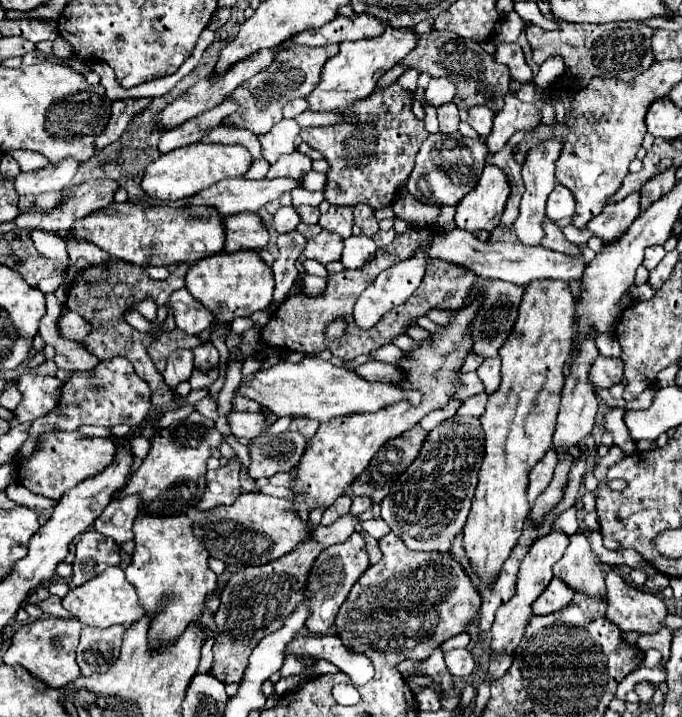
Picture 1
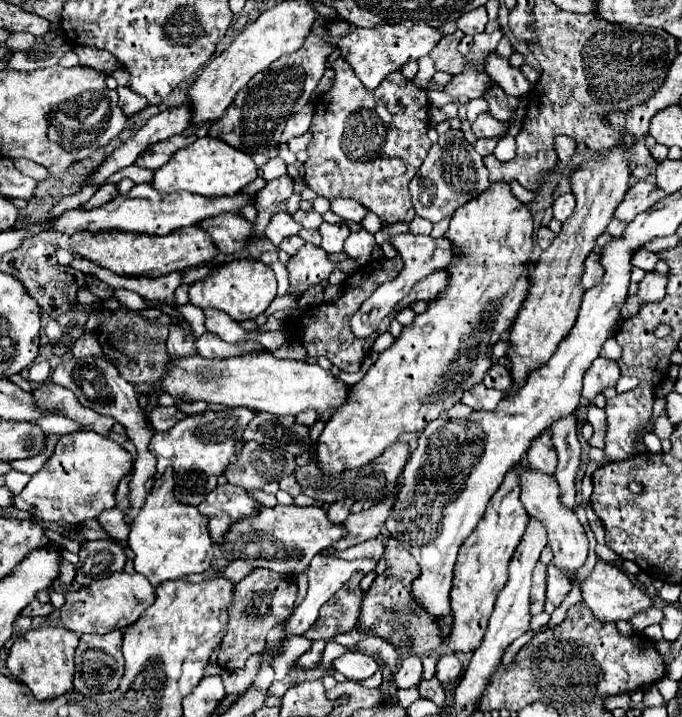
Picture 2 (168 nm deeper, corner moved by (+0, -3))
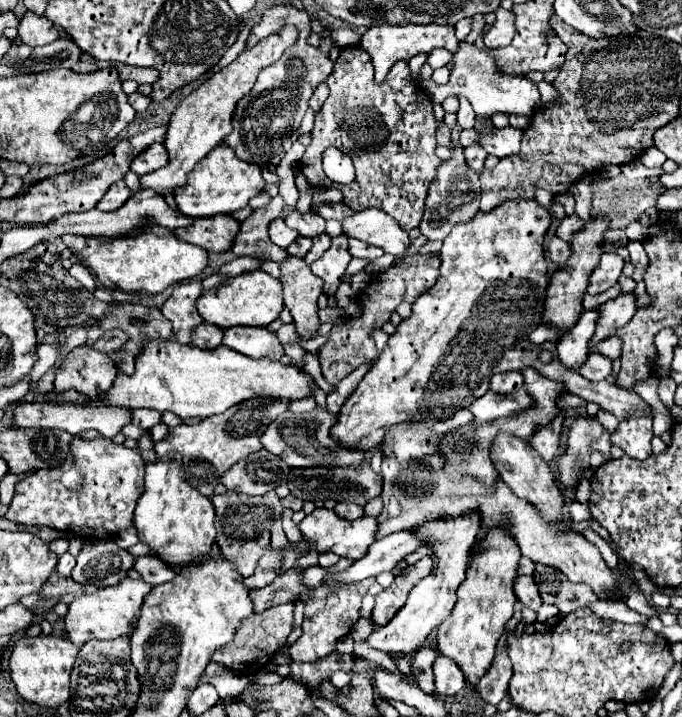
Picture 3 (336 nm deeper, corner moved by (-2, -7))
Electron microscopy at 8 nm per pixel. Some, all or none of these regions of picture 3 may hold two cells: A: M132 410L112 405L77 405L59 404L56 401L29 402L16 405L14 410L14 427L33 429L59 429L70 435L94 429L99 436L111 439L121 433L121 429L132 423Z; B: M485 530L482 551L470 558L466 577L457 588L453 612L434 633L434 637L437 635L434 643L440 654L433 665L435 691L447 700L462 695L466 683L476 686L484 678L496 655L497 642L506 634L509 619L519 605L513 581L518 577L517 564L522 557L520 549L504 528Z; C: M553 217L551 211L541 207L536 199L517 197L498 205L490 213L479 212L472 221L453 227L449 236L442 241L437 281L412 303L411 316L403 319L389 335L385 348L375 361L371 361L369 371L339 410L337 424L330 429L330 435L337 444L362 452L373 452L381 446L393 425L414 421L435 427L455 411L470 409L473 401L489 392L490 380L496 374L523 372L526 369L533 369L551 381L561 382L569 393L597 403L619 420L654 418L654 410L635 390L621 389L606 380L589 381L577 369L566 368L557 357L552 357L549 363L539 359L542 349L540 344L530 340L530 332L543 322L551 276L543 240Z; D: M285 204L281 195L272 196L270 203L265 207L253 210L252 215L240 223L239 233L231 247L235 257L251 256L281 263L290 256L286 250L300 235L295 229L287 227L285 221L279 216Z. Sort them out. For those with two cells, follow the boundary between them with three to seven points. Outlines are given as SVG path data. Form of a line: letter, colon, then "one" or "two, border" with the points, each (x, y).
A: one
B: two, border (440, 655), (448, 656), (458, 666), (466, 682)
C: one
D: two, border (279, 217), (277, 216), (268, 225), (267, 231), (270, 239), (285, 250)

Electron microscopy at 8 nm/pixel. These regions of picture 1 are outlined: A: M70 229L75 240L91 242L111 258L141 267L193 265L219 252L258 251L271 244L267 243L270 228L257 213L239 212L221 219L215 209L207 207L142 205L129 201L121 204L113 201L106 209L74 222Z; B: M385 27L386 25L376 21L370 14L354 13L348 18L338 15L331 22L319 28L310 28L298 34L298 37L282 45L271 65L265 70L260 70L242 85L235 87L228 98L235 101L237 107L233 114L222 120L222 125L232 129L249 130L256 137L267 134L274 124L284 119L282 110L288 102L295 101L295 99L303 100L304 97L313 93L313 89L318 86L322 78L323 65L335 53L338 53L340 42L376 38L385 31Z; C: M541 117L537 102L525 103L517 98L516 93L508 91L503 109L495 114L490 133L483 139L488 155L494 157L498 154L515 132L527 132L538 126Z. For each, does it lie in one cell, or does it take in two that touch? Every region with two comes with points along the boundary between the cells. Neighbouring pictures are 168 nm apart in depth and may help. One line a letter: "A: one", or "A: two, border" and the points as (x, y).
A: two, border (223, 219), (224, 244), (222, 248), (224, 250)
B: two, border (337, 44), (335, 42), (320, 46), (298, 44), (281, 50)
C: one

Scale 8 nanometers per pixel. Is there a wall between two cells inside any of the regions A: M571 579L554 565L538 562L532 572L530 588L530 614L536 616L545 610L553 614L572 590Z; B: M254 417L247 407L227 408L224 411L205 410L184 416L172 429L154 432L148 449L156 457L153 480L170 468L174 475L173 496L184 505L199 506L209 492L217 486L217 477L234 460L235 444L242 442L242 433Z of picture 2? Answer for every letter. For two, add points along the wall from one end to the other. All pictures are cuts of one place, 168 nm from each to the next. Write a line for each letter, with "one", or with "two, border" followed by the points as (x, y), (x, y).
A: two, border (548, 565), (546, 568), (544, 609)
B: one

